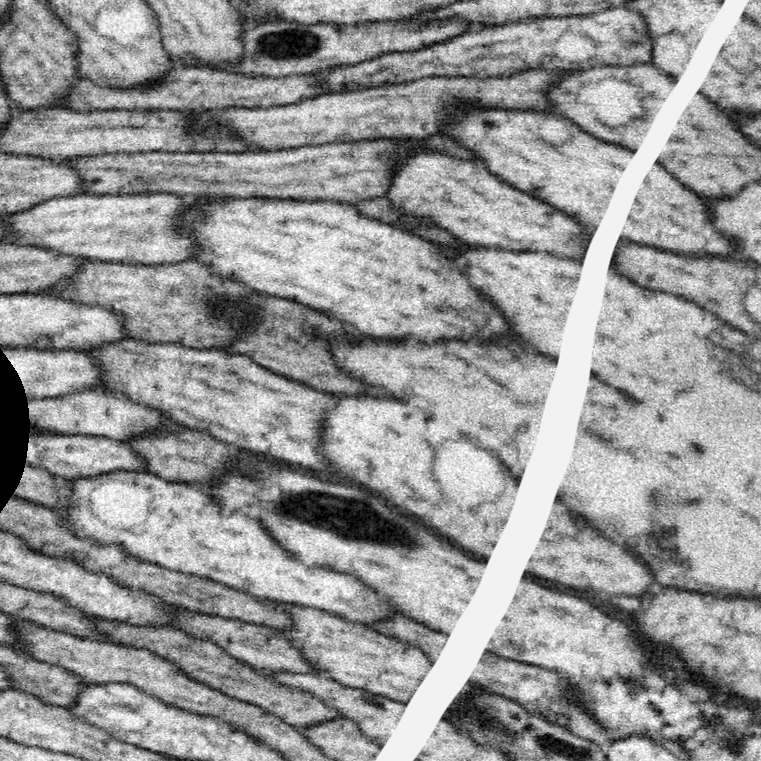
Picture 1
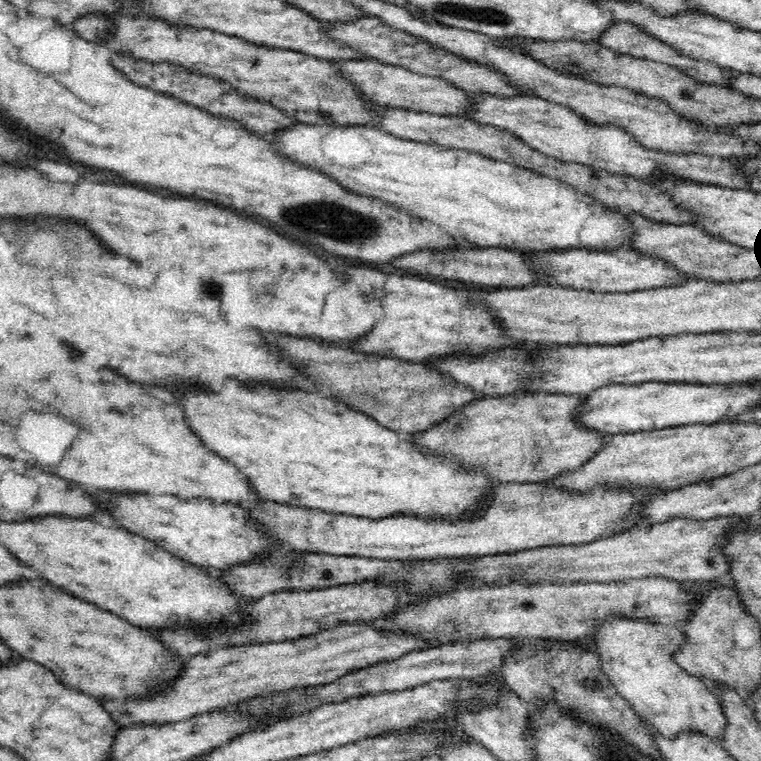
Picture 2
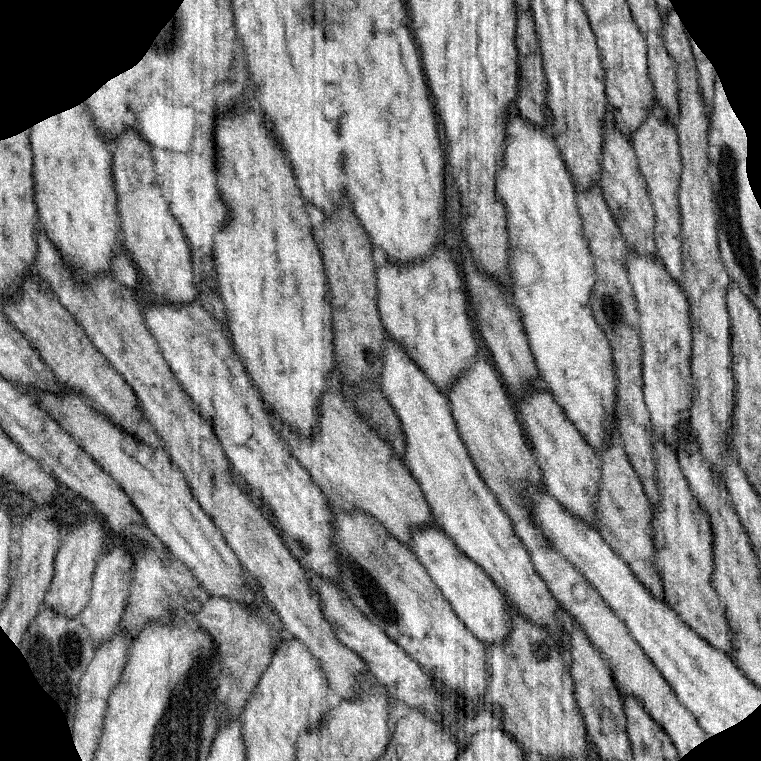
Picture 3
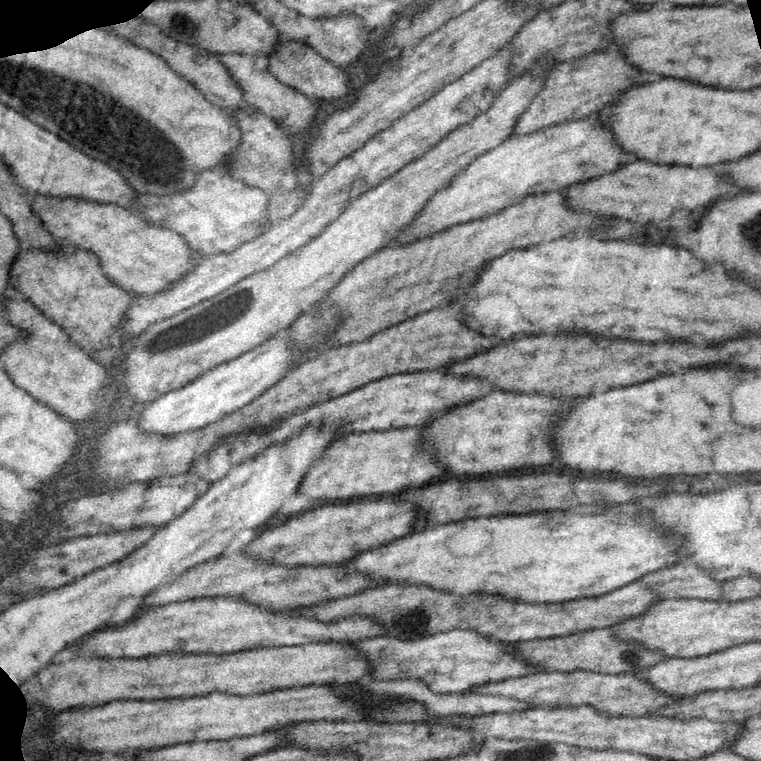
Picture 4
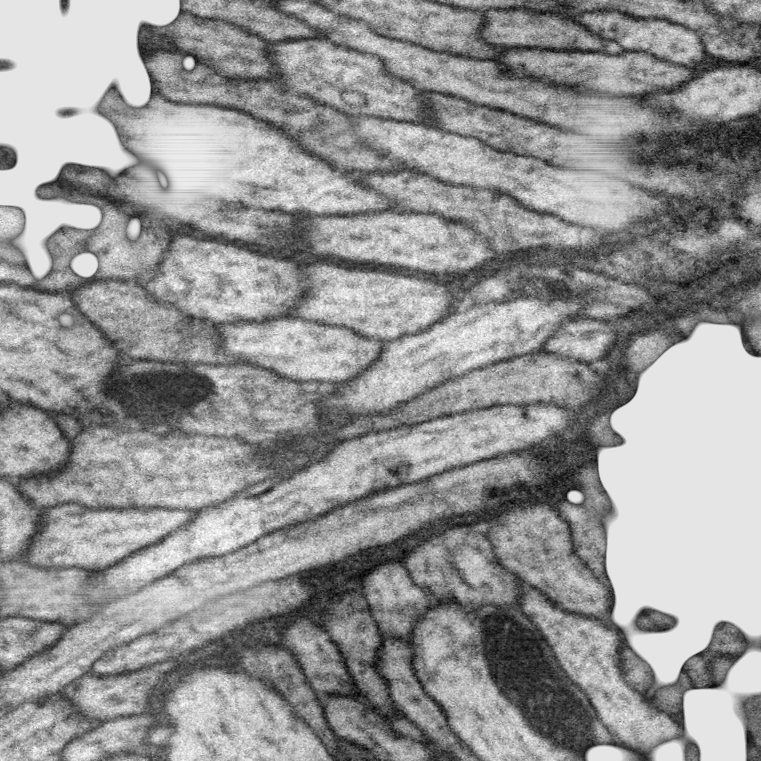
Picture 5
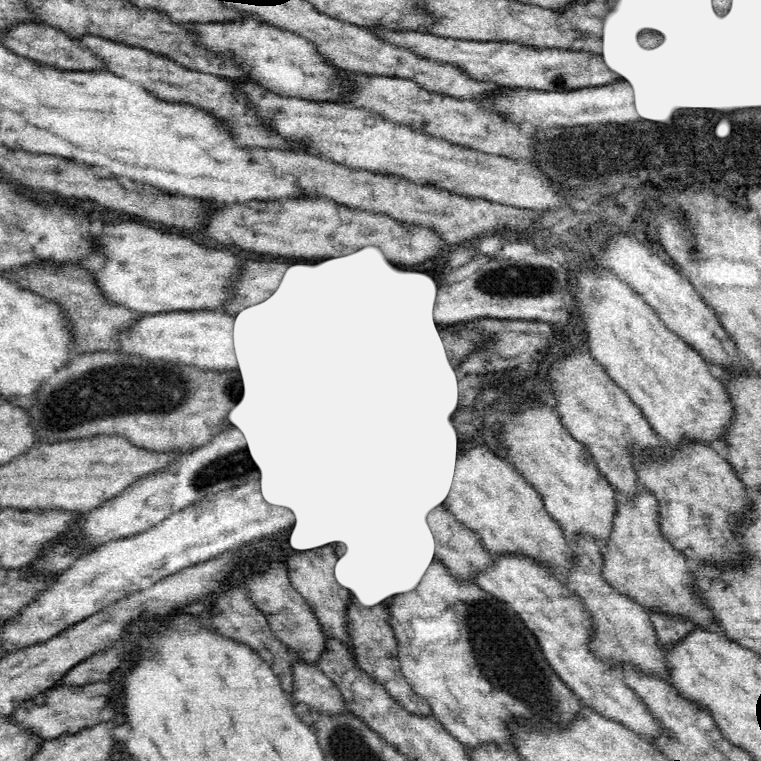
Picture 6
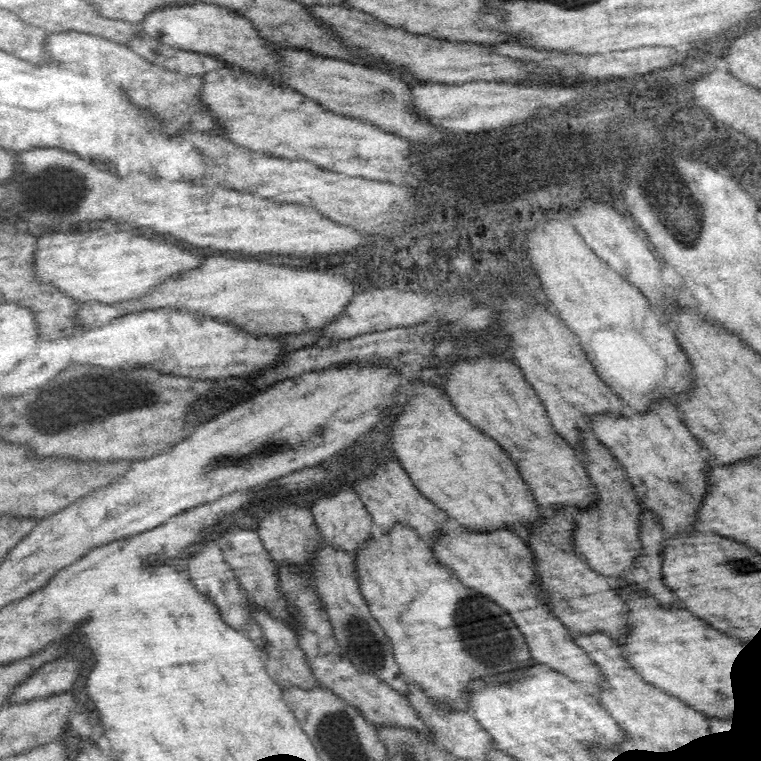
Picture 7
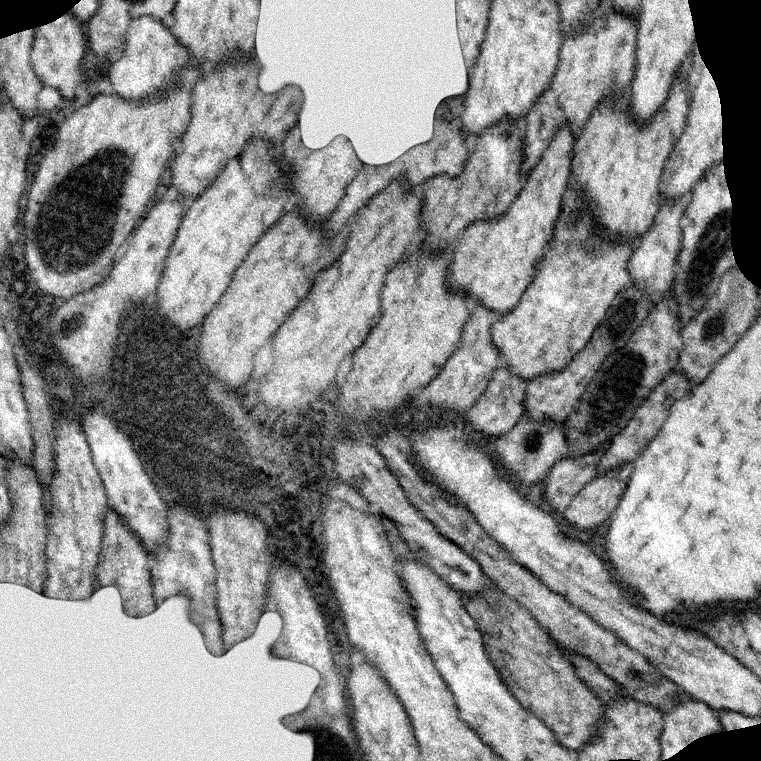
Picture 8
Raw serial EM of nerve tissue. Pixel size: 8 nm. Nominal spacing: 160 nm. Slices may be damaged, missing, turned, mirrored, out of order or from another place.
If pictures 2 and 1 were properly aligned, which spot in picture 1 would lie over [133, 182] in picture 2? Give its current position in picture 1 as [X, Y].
[630, 610]

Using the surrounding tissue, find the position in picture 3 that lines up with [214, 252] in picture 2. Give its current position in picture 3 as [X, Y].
[408, 172]

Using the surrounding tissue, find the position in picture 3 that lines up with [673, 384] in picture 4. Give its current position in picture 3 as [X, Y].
[326, 93]

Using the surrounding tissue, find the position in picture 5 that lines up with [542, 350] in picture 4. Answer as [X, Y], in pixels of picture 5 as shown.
[218, 357]

